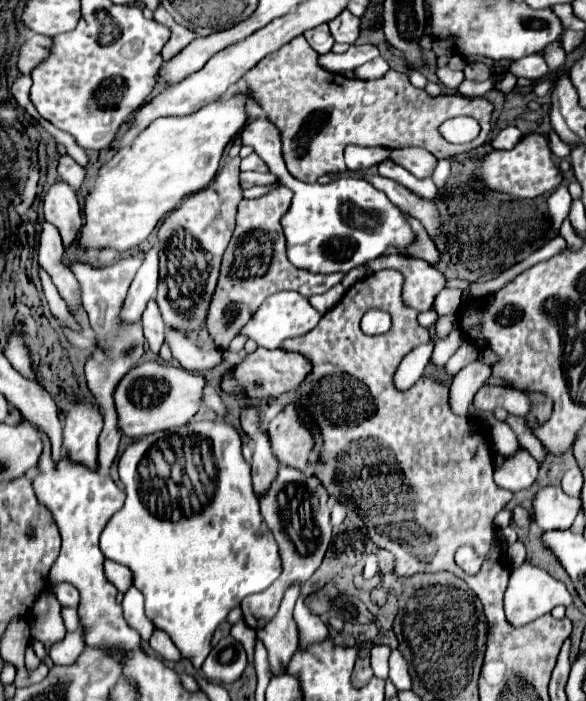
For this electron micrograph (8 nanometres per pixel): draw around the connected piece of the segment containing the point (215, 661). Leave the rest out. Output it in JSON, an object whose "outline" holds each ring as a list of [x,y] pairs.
{"outline":[[[232,636],[222,638],[208,654],[202,664],[202,672],[210,682],[232,684],[236,682],[248,666],[248,656],[244,646]]]}

